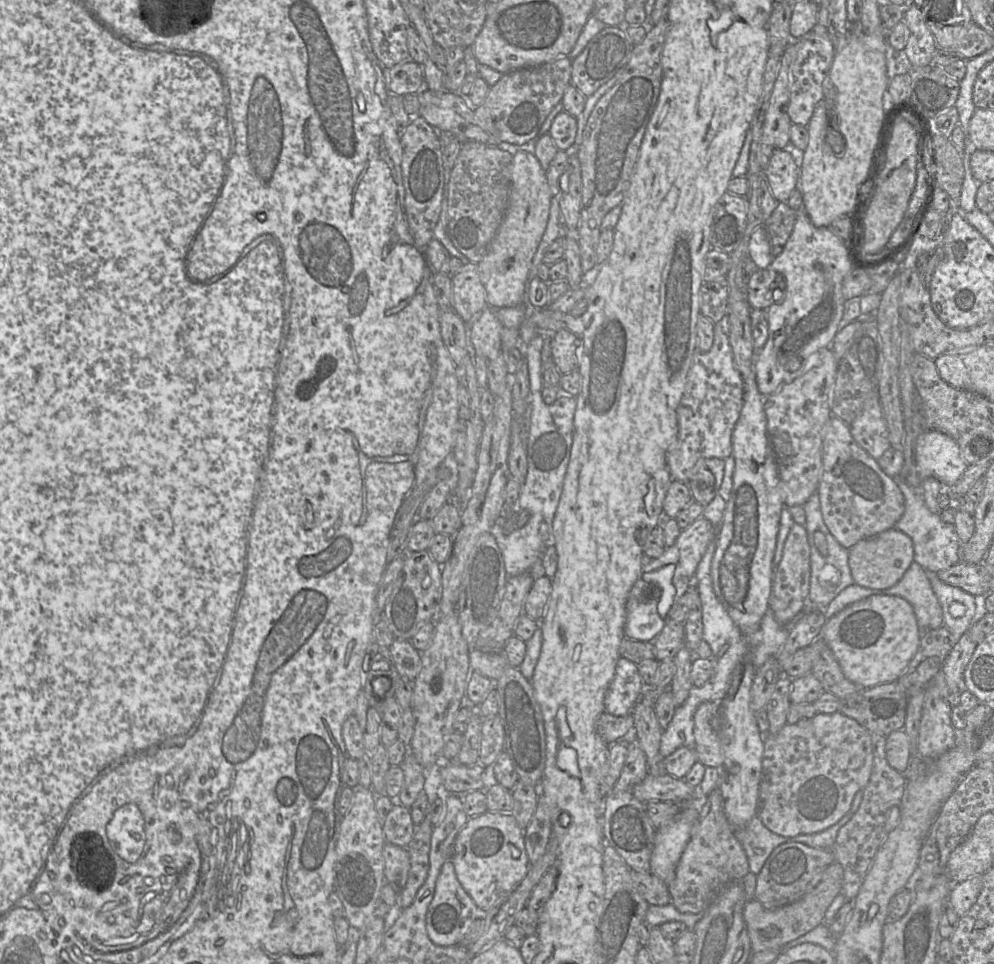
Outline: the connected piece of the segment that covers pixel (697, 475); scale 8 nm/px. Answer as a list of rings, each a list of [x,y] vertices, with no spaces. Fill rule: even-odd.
[[[700,458],[689,471],[688,486],[692,498],[702,506],[708,505],[718,493],[724,477],[725,459]]]

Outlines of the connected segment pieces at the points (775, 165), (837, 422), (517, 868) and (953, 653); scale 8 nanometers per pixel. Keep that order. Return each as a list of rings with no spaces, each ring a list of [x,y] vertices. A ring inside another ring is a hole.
[[[792,146],[773,153],[765,174],[774,198],[779,203],[787,203],[791,193],[799,188],[799,167],[792,154]]]
[[[833,415],[822,431],[822,474],[817,492],[826,527],[848,550],[864,538],[893,528],[905,510],[905,499],[896,479],[887,476],[855,442],[850,426]]]
[[[487,811],[470,817],[455,839],[451,861],[461,886],[483,914],[506,898],[528,872],[524,830],[513,815]]]
[[[969,630],[954,644],[946,657],[941,674],[949,689],[949,703],[957,704],[957,698],[963,688],[964,671],[976,649],[977,644],[972,640]]]

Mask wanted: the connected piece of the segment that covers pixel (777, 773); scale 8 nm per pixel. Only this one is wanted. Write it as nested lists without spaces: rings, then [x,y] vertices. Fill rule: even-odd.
[[[839,711],[817,713],[802,723],[785,724],[776,734],[764,735],[757,816],[766,828],[783,837],[821,832],[850,811],[855,794],[869,782],[872,766],[871,732]]]

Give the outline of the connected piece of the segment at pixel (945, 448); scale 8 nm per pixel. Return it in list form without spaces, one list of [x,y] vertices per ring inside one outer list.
[[[924,430],[916,439],[915,462],[921,480],[928,477],[936,478],[944,487],[952,487],[968,467],[959,446],[953,438],[936,430]]]

